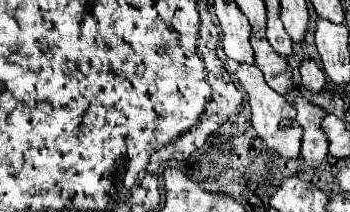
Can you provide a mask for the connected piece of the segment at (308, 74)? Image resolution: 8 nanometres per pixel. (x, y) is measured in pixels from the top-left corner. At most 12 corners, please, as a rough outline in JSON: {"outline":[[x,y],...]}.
{"outline":[[314,59],[300,63],[302,85],[310,91],[324,87],[324,73]]}

